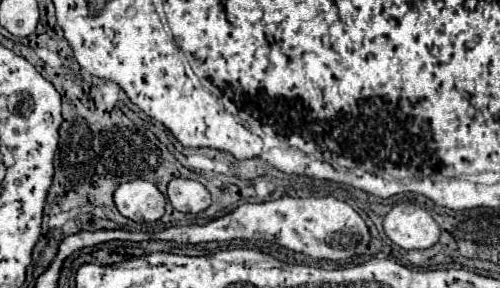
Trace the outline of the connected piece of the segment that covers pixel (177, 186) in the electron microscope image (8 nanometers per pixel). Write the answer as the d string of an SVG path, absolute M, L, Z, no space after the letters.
M172 179L168 183L168 199L176 211L182 213L202 213L212 205L208 189L192 179Z

